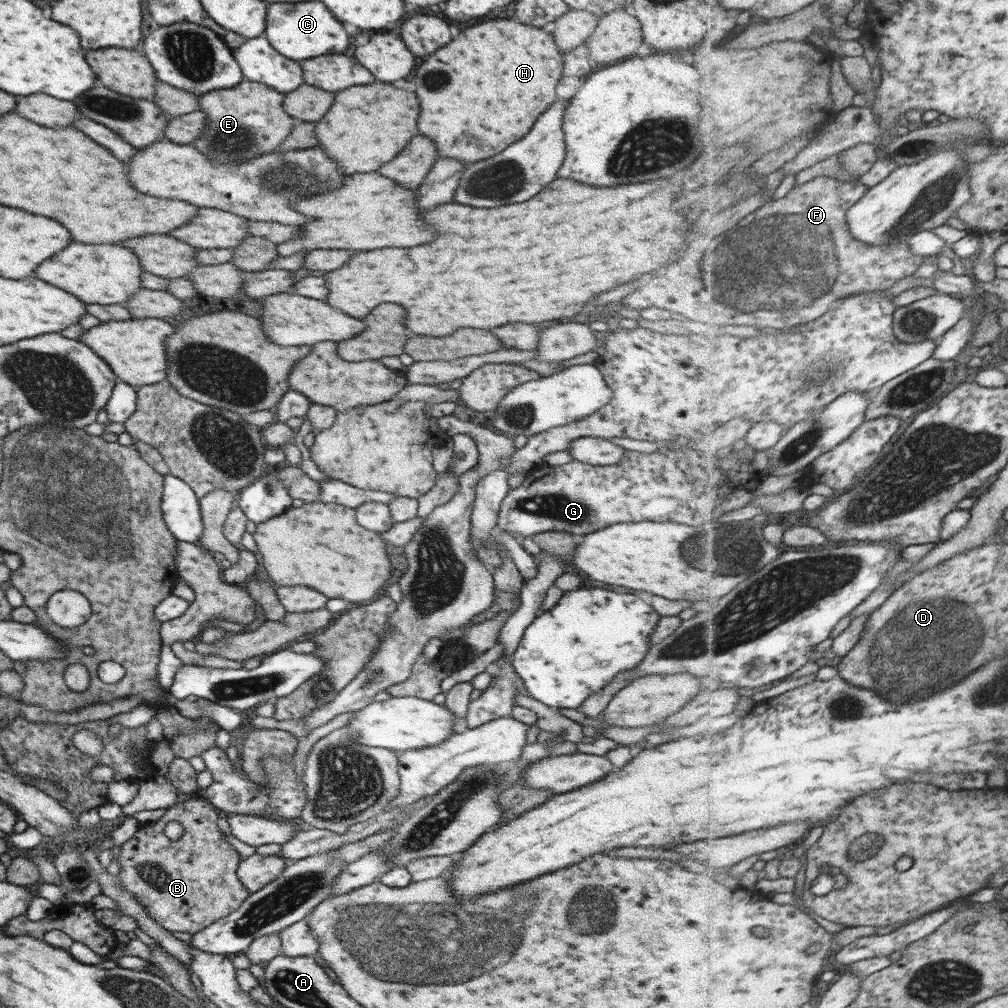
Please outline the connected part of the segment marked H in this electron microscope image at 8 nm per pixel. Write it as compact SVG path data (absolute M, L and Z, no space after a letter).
M489 20L465 28L447 46L435 50L415 70L413 84L419 100L417 132L435 144L439 158L455 158L474 163L493 157L507 144L529 132L535 118L557 100L555 85L563 72L563 53L557 50L553 38L539 28L523 26L513 20Z

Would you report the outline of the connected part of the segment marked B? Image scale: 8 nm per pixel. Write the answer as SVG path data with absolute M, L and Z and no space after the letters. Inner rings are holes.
M184 797L167 807L156 821L139 826L133 836L120 846L121 851L117 856L119 873L116 875L119 886L125 892L133 894L133 898L147 910L147 916L171 934L179 932L193 935L221 917L231 914L248 896L247 889L235 874L240 861L238 854L219 831L215 809L207 800ZM167 822L181 824L183 833L179 839L170 840L163 835Z

